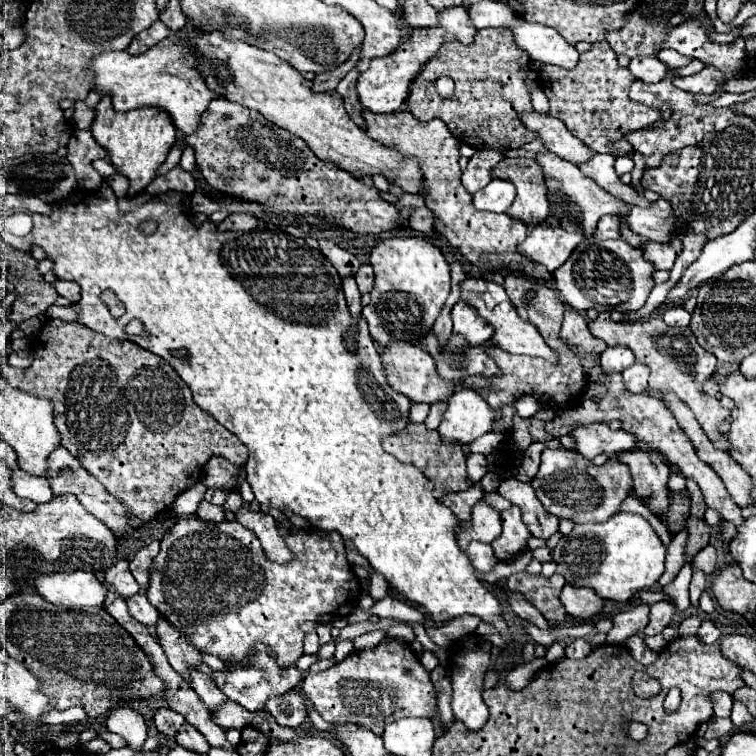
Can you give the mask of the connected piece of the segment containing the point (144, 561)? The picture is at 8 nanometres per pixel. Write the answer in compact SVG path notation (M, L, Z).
M150 539L146 545L142 545L136 551L134 559L130 561L130 571L142 589L148 587L148 567L152 559L158 555L158 547L160 547L160 539Z

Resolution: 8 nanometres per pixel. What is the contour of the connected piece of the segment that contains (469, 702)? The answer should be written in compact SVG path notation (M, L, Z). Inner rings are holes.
M464 639L464 649L452 649L450 659L450 681L452 681L452 711L458 721L462 721L470 731L478 731L488 721L488 707L482 701L482 681L490 667L492 643L484 639Z

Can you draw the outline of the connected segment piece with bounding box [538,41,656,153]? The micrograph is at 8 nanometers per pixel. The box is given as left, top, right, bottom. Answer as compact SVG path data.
M606 41L592 43L592 49L580 55L580 63L574 69L542 65L538 81L550 101L550 115L558 117L572 135L598 153L608 153L610 149L606 143L620 141L624 137L622 129L638 129L638 111L656 111L628 99L634 75L626 67L618 65L616 53Z

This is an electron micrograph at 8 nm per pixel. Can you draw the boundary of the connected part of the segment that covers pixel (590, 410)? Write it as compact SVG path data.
M610 375L610 383L608 383L608 395L600 399L600 403L596 405L592 399L582 399L580 405L564 411L564 415L558 415L556 419L552 419L548 423L548 431L554 433L554 435L566 435L570 433L572 429L580 427L580 425L590 425L590 423L608 423L608 421L614 421L618 419L622 423L622 429L632 433L646 449L650 451L656 451L660 453L672 467L676 467L686 479L692 479L698 483L702 495L704 495L704 501L710 509L716 509L726 521L734 523L734 525L742 525L742 509L732 501L732 497L728 495L722 479L716 475L716 471L712 471L712 467L708 467L694 451L692 447L692 441L688 437L684 437L684 431L682 427L678 425L676 417L664 407L662 399L658 397L652 397L652 395L646 395L646 393L628 393L624 391L622 383L620 383L620 375Z

